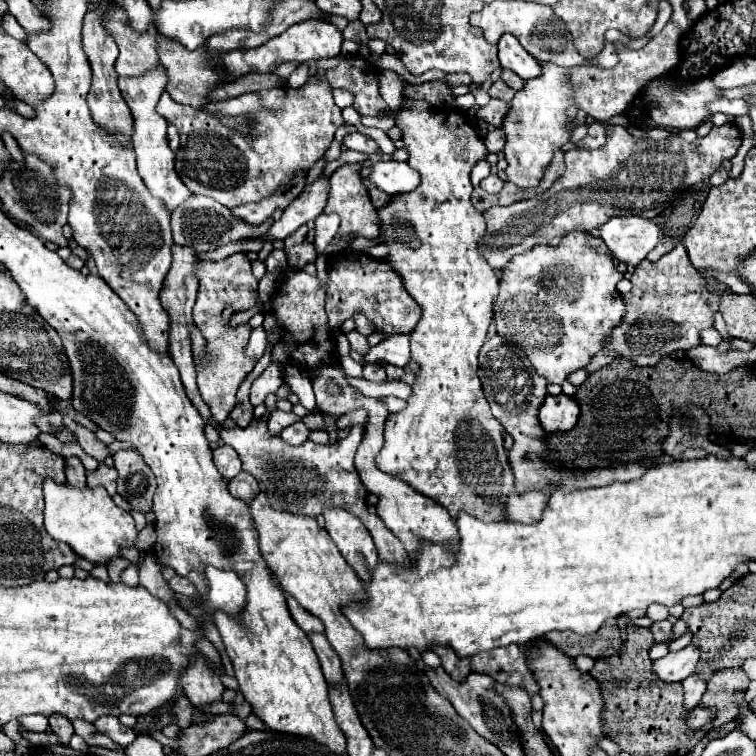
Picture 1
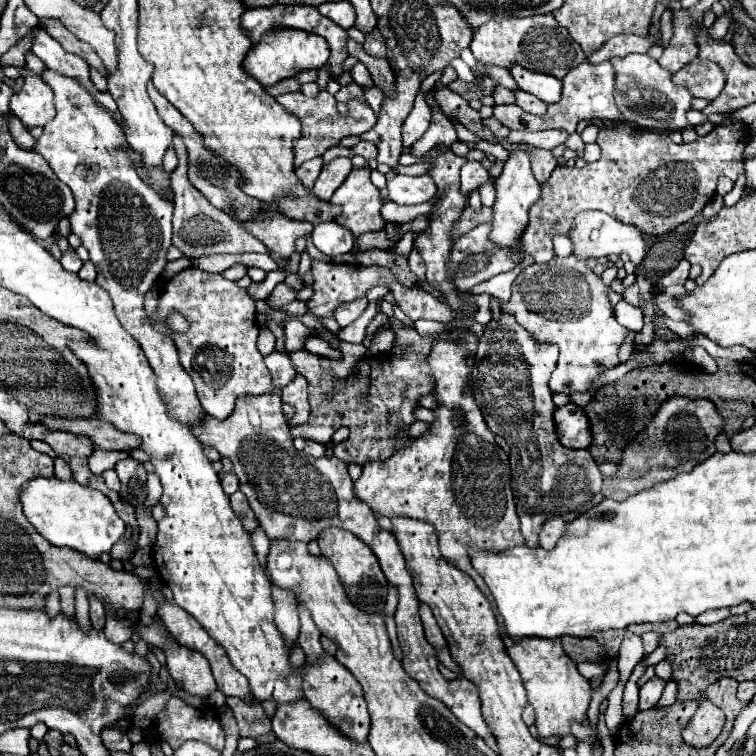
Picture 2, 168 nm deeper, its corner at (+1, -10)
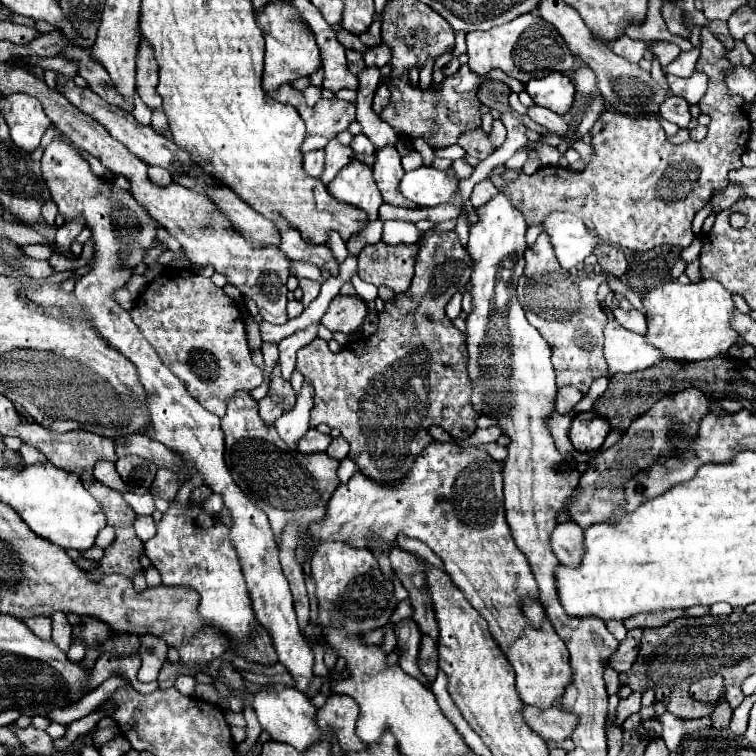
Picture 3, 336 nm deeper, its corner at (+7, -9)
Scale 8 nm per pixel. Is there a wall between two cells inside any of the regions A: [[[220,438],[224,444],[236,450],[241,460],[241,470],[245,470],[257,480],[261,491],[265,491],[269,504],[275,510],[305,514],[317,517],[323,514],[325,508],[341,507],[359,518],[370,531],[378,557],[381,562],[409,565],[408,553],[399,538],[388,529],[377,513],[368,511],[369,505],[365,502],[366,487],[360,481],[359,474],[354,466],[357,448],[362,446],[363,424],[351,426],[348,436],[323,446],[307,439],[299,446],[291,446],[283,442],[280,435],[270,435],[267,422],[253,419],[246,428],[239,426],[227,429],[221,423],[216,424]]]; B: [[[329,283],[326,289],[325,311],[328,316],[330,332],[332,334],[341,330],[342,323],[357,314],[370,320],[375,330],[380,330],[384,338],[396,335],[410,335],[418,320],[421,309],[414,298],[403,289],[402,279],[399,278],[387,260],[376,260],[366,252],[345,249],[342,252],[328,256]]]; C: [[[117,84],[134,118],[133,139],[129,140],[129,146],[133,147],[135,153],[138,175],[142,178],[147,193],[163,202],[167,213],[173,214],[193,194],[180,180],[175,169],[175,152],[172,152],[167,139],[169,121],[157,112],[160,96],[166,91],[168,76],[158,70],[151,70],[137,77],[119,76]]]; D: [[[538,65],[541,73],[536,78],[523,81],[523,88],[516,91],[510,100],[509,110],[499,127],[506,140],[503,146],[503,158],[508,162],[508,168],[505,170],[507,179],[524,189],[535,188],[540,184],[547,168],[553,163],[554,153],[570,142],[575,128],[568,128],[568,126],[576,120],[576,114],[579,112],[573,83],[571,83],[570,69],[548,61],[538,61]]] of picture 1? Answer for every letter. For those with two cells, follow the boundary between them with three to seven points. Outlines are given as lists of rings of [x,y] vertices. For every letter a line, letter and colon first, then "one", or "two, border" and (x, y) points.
A: one
B: one
C: one
D: one

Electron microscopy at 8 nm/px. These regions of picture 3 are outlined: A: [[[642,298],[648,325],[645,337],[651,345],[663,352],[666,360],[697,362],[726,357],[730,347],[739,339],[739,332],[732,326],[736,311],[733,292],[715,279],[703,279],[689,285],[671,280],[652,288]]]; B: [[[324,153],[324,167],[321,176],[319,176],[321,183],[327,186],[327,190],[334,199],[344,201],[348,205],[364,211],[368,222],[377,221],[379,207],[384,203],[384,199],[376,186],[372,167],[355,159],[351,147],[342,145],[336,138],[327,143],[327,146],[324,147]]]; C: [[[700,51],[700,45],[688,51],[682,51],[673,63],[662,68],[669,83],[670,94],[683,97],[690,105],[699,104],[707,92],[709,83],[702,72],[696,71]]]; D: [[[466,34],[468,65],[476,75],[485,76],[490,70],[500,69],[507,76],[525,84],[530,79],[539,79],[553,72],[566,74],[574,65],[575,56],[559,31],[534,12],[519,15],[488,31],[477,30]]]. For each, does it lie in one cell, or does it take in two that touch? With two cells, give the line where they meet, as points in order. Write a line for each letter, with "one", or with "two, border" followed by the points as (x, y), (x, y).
A: one
B: two, border (353, 157), (338, 171), (326, 185)
C: two, border (695, 71), (684, 77), (676, 76), (672, 73), (666, 74)
D: one

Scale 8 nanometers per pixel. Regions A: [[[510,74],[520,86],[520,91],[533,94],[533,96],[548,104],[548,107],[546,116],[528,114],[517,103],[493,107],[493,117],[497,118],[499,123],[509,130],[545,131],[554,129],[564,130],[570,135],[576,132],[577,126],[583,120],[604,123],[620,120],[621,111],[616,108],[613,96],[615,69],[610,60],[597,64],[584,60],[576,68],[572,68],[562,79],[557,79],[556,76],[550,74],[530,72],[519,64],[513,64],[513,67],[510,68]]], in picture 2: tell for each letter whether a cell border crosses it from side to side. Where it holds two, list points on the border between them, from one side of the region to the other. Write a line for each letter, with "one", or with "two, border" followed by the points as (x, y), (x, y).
A: two, border (562, 79), (560, 99), (548, 105)

